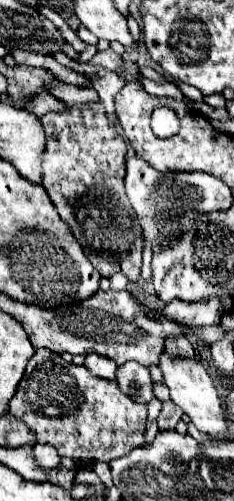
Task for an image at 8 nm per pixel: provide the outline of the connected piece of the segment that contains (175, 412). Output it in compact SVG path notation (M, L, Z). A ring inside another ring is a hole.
M167 400L163 404L163 410L161 410L159 418L157 418L159 430L175 430L177 422L181 420L181 416L183 416L183 410L179 406L175 406L171 400Z

